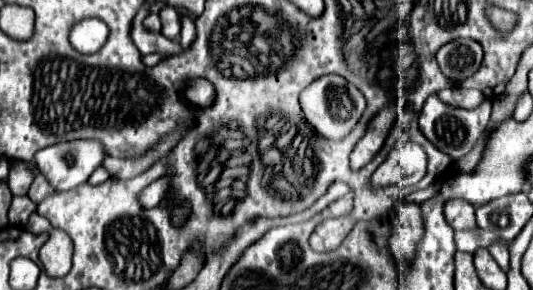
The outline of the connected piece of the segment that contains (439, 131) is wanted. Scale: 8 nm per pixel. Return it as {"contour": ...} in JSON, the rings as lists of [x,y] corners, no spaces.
{"contour":[[[430,96],[418,116],[418,124],[422,134],[444,154],[448,154],[452,158],[452,164],[456,164],[460,158],[464,158],[474,144],[478,142],[478,138],[484,134],[488,122],[490,122],[490,112],[492,112],[492,102],[484,100],[478,108],[472,110],[464,110],[464,108],[454,108],[444,104],[438,96]]]}

